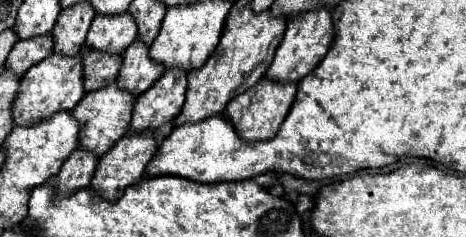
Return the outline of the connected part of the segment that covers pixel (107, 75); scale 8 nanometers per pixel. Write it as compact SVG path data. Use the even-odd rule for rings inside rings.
M86 51L82 55L82 67L84 67L84 89L88 91L98 91L106 85L112 85L118 77L118 69L122 65L120 55L110 55L102 51Z

